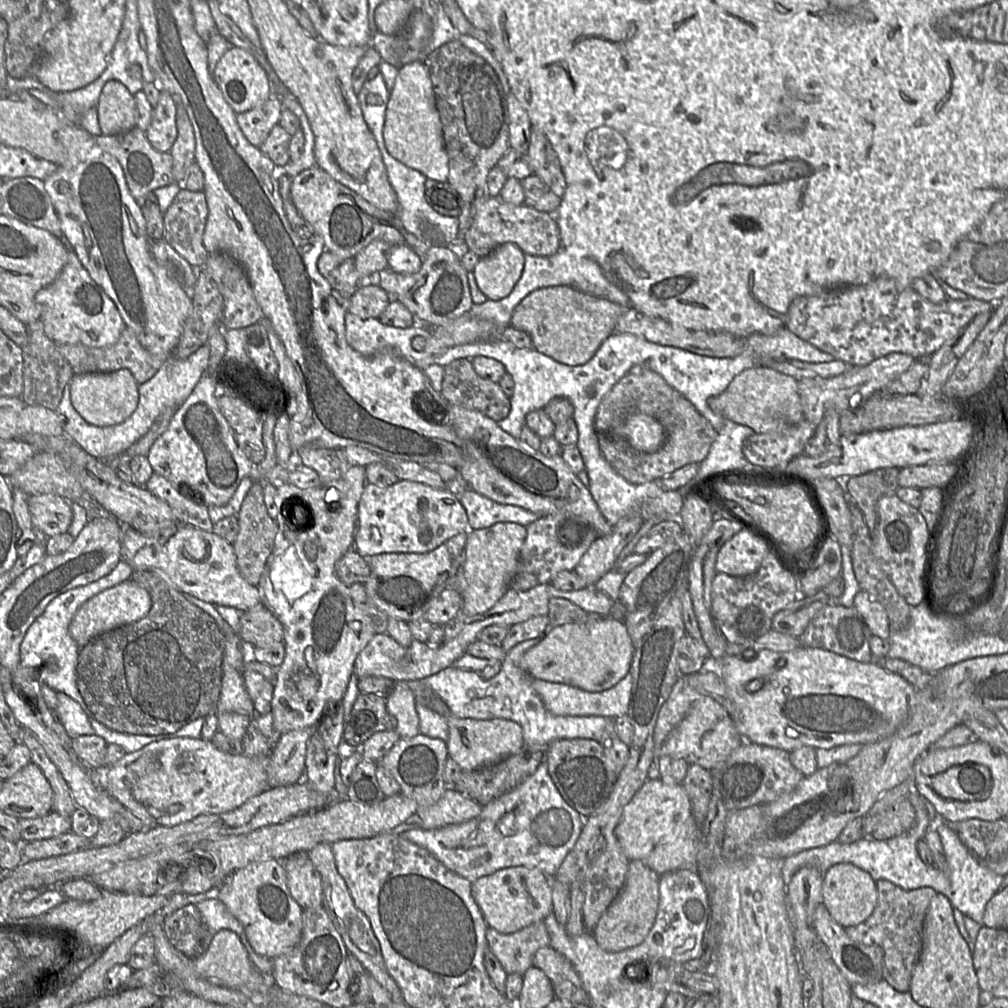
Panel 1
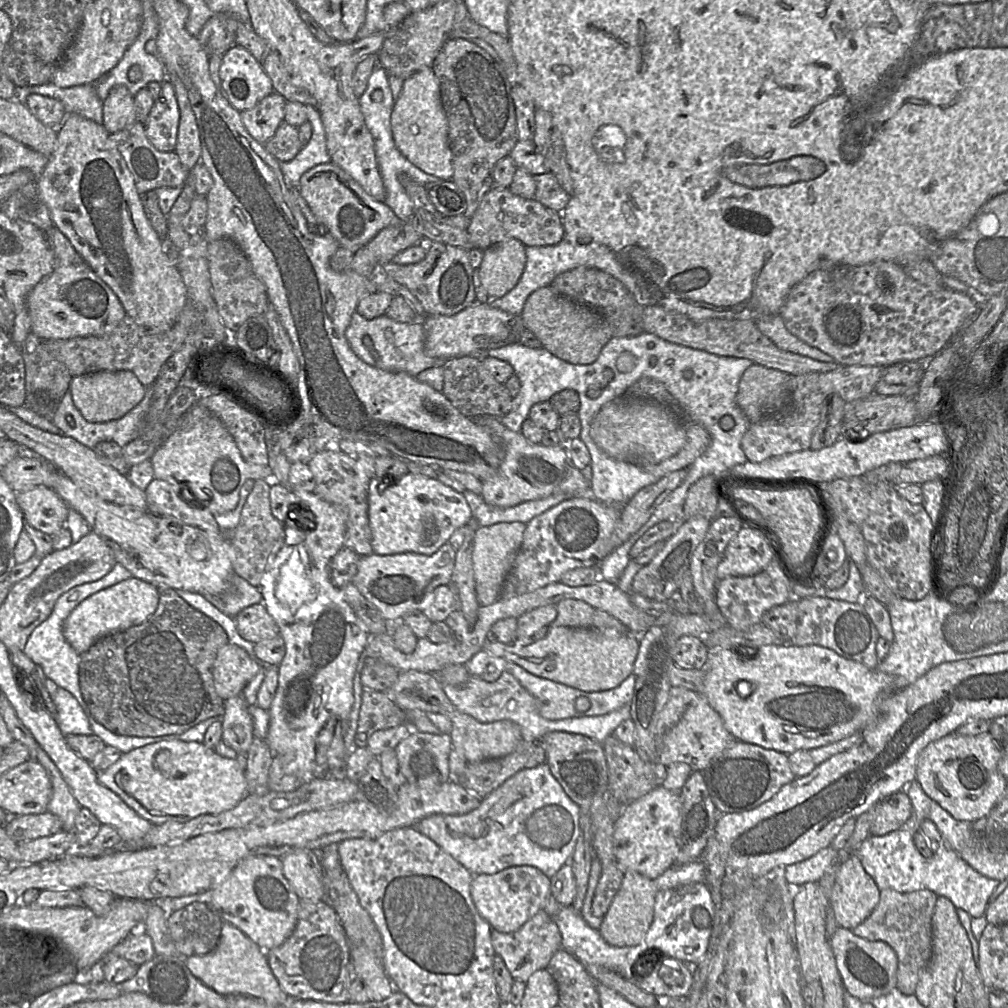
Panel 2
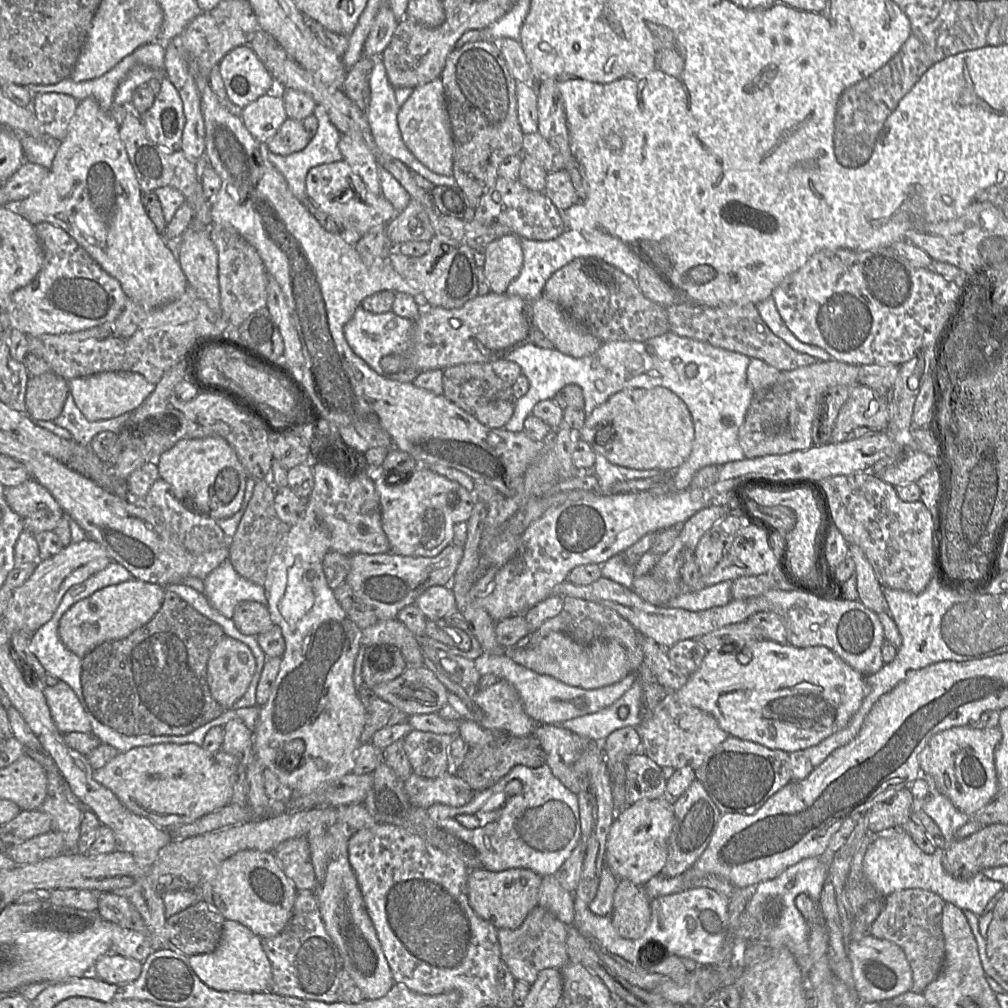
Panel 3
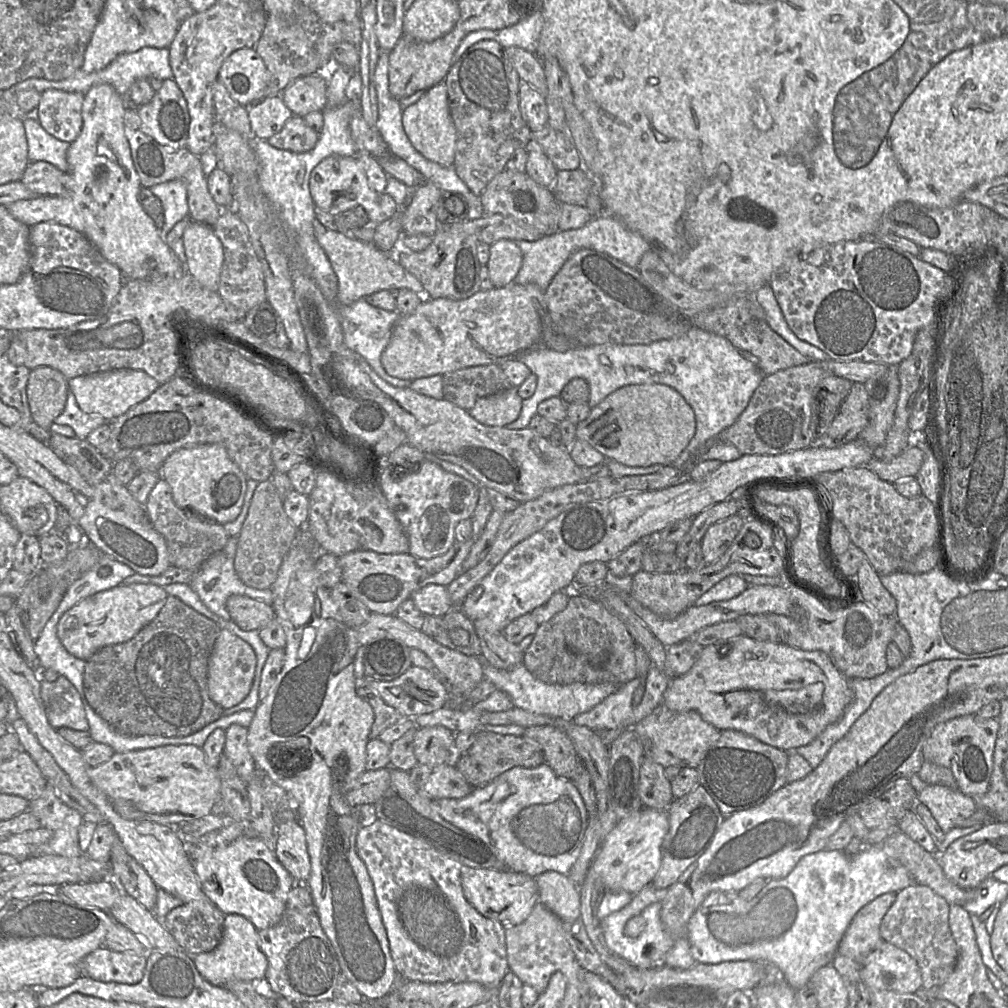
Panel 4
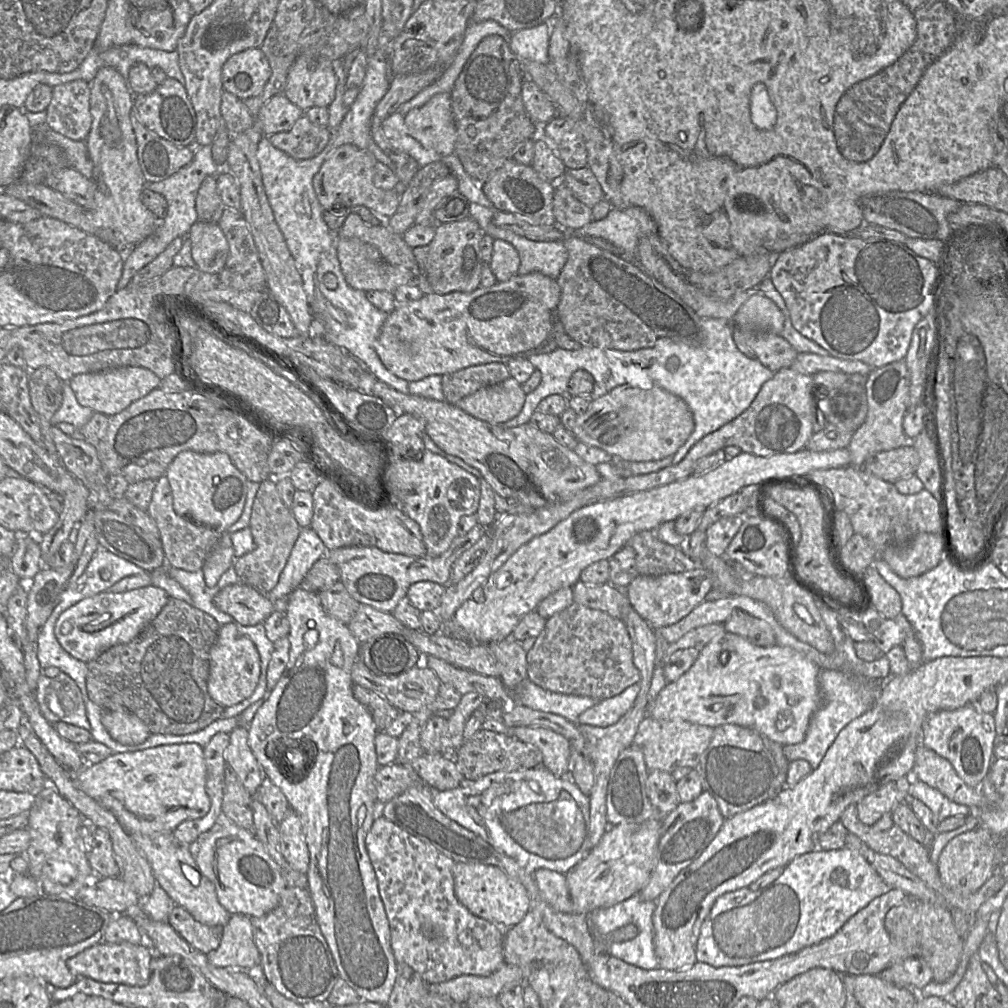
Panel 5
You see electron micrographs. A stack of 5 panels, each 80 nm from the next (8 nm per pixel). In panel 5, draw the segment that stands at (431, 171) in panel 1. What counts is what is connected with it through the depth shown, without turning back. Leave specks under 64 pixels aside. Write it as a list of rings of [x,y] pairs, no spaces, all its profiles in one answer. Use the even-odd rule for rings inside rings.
[[[450,93],[434,95],[423,106],[411,109],[404,119],[411,136],[423,147],[445,156],[454,153],[456,126]]]

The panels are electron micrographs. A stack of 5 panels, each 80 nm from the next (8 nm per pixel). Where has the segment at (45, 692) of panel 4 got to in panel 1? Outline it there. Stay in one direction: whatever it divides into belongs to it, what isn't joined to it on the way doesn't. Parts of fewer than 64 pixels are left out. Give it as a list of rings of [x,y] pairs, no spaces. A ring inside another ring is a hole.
[[[56,692],[56,698],[58,701],[57,714],[71,739],[95,734],[86,714],[74,699],[64,692]]]

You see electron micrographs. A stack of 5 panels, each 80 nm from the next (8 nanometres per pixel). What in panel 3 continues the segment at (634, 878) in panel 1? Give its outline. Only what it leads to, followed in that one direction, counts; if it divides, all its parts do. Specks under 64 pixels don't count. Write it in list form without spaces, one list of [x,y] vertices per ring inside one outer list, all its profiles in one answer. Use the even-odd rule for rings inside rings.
[[[629,880],[618,881],[611,918],[620,937],[634,940],[644,933],[651,917],[650,902],[643,886]]]

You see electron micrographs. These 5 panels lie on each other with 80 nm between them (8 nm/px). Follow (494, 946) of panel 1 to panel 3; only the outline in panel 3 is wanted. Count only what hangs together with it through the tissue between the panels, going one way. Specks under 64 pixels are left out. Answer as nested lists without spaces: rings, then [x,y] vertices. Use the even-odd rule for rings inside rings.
[[[537,905],[516,929],[498,929],[501,959],[509,968],[516,981],[532,985],[543,969],[561,970],[570,960],[566,946],[567,926],[555,915]]]

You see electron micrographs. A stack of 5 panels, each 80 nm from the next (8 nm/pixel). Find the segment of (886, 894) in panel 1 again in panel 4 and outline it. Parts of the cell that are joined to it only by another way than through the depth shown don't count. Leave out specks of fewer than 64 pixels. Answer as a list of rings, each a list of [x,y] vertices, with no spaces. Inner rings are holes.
[[[912,884],[897,893],[895,902],[883,917],[880,925],[882,939],[907,952],[918,964],[922,975],[922,990],[942,985],[953,972],[958,949],[949,926],[948,902],[927,886]]]

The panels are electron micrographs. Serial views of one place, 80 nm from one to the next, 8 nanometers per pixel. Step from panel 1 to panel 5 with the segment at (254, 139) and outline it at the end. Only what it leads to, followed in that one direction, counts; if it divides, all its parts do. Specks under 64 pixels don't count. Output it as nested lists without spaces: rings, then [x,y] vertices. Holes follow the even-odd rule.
[[[284,93],[274,95],[259,110],[255,122],[264,136],[288,131],[304,114]]]

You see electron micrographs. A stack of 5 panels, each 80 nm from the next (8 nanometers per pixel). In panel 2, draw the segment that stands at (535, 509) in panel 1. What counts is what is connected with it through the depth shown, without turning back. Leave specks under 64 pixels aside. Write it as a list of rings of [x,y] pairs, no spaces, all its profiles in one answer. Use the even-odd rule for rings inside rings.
[[[479,416],[474,419],[496,436],[504,448],[504,457],[497,473],[482,481],[480,496],[487,504],[507,508],[554,494],[565,494],[571,498],[593,498],[590,483],[584,478],[581,470],[574,466],[564,441],[548,447],[542,443],[533,444],[521,432],[514,432],[505,427],[500,418]]]

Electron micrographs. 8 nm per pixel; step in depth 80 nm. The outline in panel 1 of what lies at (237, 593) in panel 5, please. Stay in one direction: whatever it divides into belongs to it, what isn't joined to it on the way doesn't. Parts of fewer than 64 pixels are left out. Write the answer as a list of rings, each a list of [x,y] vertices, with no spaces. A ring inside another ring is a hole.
[[[264,605],[243,611],[239,638],[249,648],[269,648],[284,640],[284,628],[279,619]]]

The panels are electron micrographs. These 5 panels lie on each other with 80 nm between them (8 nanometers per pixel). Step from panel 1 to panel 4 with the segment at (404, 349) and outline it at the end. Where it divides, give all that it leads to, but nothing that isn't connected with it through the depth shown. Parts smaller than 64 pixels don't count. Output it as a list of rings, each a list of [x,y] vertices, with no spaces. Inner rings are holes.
[[[364,298],[348,306],[339,307],[344,343],[352,351],[362,356],[373,371],[392,386],[408,388],[412,381],[390,376],[381,364],[381,354],[390,342],[392,330],[401,318],[396,311],[386,311],[368,304]]]

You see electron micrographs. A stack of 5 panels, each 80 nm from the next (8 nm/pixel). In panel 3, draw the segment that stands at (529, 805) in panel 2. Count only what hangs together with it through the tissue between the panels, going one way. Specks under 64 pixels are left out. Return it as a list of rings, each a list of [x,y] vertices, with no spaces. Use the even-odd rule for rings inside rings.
[[[547,763],[537,768],[516,765],[497,783],[476,792],[468,804],[460,807],[434,804],[427,814],[438,826],[473,845],[479,853],[481,867],[493,872],[526,868],[542,877],[554,875],[581,840],[578,797],[553,775]]]

